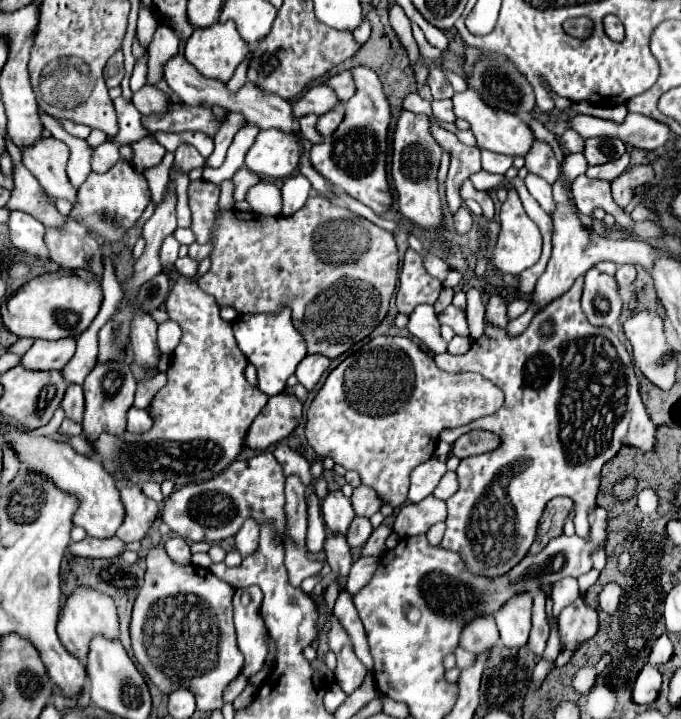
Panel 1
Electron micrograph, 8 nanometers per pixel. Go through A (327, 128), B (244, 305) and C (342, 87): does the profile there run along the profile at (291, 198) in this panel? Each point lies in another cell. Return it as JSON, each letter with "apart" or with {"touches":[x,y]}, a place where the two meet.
{"A":"apart","B":{"touches":[299,209]},"C":"apart"}

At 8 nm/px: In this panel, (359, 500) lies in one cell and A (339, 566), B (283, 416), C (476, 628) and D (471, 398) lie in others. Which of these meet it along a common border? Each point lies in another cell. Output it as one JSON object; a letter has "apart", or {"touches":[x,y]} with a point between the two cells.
{"A":"apart","B":"apart","C":"apart","D":{"touches":[375,490]}}

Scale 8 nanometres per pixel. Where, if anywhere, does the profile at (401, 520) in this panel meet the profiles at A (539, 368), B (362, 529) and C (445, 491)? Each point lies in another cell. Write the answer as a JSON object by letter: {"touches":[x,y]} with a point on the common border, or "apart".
{"A":{"touches":[446,511]},"B":"apart","C":{"touches":[438,498]}}

